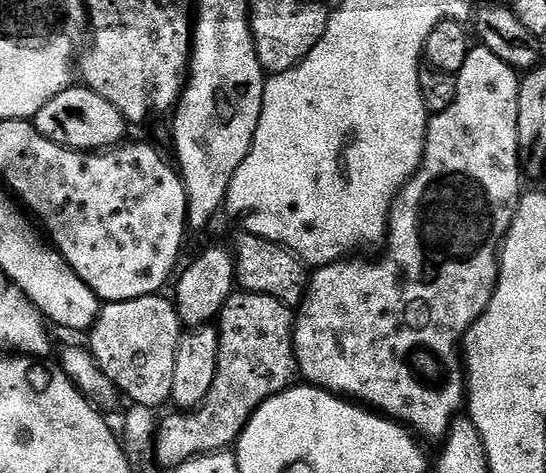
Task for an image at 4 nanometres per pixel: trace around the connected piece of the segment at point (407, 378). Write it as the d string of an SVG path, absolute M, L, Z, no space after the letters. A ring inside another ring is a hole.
M471 45L461 70L457 72L458 94L456 100L448 108L444 108L444 112L433 115L429 119L426 129L426 152L422 157L420 168L410 177L410 181L399 192L398 199L394 201L394 209L390 215L388 227L388 241L385 243L385 246L387 245L386 254L380 255L379 258L354 258L358 256L350 256L345 260L330 262L326 266L317 267L309 275L304 301L300 306L302 311L299 309L296 314L294 345L301 373L303 375L306 373L310 377L307 379L334 392L355 394L355 396L352 395L355 399L363 400L367 403L372 402L370 404L381 411L394 412L390 410L399 410L403 414L401 417L411 427L416 426L420 431L426 433L428 437L438 438L438 440L445 439L446 435L449 434L455 418L459 417L461 410L458 409L461 406L463 409L464 403L467 401L468 374L464 369L463 357L461 355L456 356L455 353L457 350L459 353L467 330L486 311L492 296L496 292L500 277L502 243L506 241L506 234L510 231L514 214L518 210L518 203L524 193L524 187L522 187L524 170L520 165L520 151L518 149L518 117L520 116L520 104L522 103L522 84L519 71L507 59L506 62L496 51L489 50L486 46ZM428 346L439 350L440 356L437 361L450 369L446 374L446 384L444 386L429 386L428 383L421 382L418 379L417 372L414 371L414 353L417 355Z

